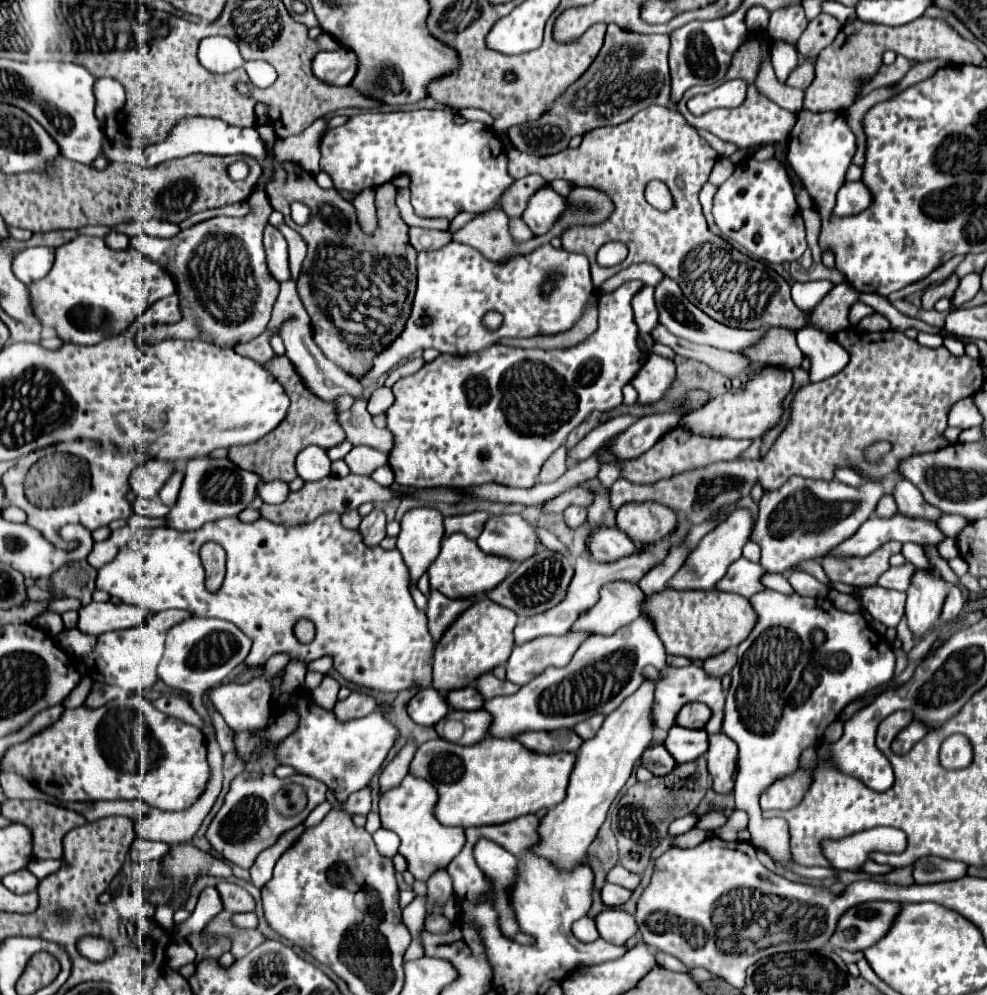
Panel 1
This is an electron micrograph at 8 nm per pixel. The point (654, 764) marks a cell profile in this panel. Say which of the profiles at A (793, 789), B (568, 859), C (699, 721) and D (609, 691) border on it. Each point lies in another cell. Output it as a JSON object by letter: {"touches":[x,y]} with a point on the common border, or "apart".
{"A":"apart","B":{"touches":[642,753]},"C":"apart","D":"apart"}

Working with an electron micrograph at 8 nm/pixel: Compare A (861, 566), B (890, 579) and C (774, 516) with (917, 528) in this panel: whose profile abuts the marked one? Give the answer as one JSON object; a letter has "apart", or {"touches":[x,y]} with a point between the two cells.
{"A":{"touches":[865,555]},"B":"apart","C":{"touches":[850,536]}}

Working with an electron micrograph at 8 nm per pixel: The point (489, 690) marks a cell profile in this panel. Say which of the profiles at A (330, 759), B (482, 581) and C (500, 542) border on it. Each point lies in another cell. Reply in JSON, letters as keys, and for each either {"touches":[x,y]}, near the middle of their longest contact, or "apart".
{"A":"apart","B":"apart","C":"apart"}

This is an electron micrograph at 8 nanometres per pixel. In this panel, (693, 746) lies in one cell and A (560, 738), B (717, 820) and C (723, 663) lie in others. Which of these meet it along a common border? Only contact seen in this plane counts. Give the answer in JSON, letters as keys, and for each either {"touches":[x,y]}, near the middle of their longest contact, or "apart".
{"A":"apart","B":"apart","C":"apart"}

